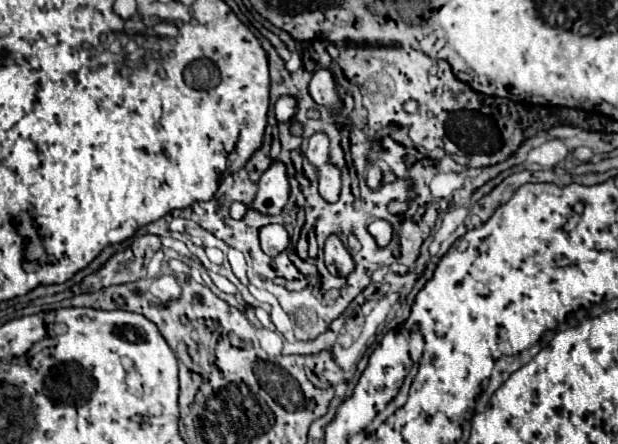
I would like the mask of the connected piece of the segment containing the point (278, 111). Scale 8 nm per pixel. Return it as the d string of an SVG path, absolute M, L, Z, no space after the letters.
M281 96L277 102L275 102L275 118L277 122L291 122L295 118L295 112L297 112L297 100L293 96Z

